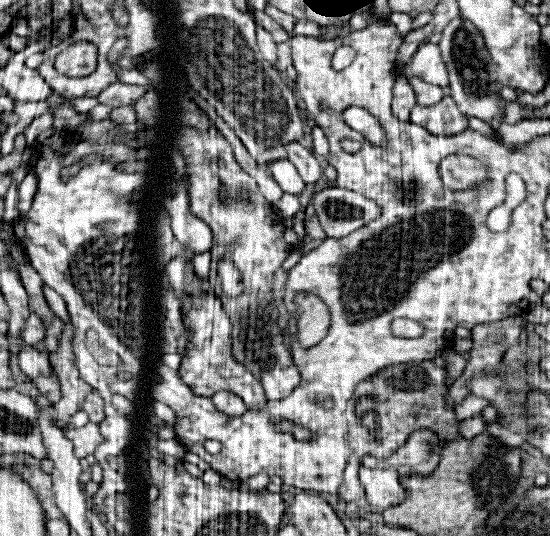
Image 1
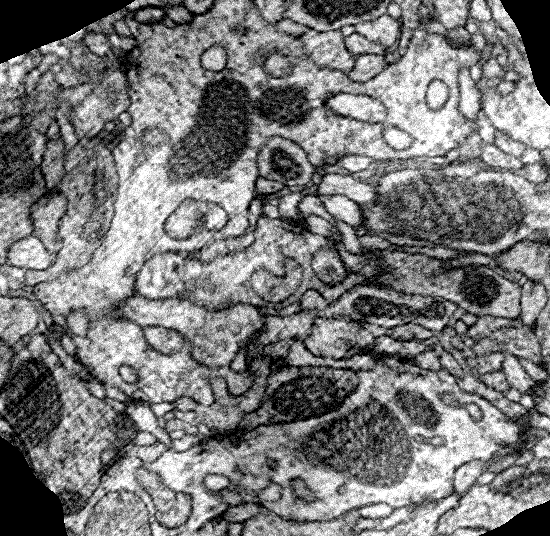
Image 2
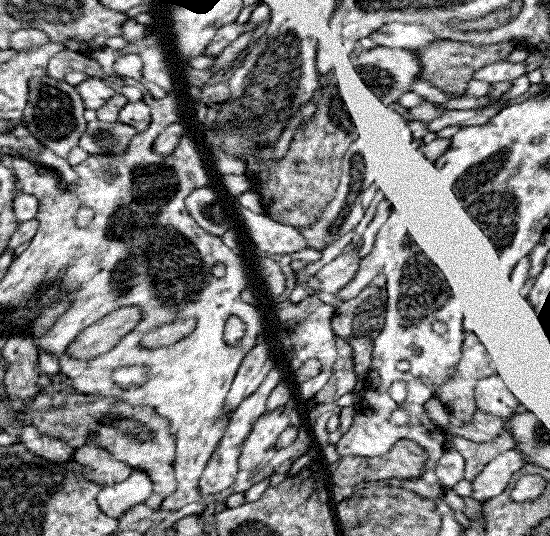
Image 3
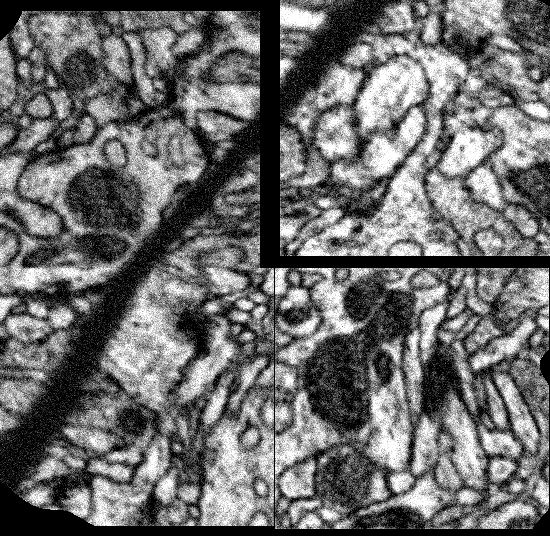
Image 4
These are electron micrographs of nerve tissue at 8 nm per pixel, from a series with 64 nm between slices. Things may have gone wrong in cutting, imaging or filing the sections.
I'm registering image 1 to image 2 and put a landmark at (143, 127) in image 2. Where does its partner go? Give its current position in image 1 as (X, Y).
(441, 319)

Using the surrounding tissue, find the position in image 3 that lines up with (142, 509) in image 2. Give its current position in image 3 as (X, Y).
(380, 488)

